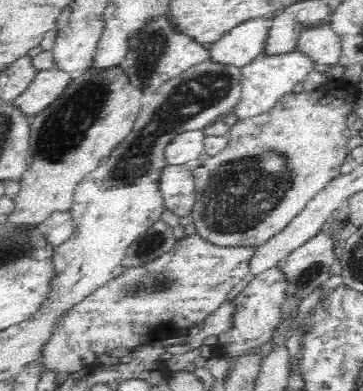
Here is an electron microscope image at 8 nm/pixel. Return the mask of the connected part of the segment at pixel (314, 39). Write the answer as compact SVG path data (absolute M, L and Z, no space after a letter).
M329 17L299 28L296 49L321 65L333 65L342 60L339 38L333 32Z

